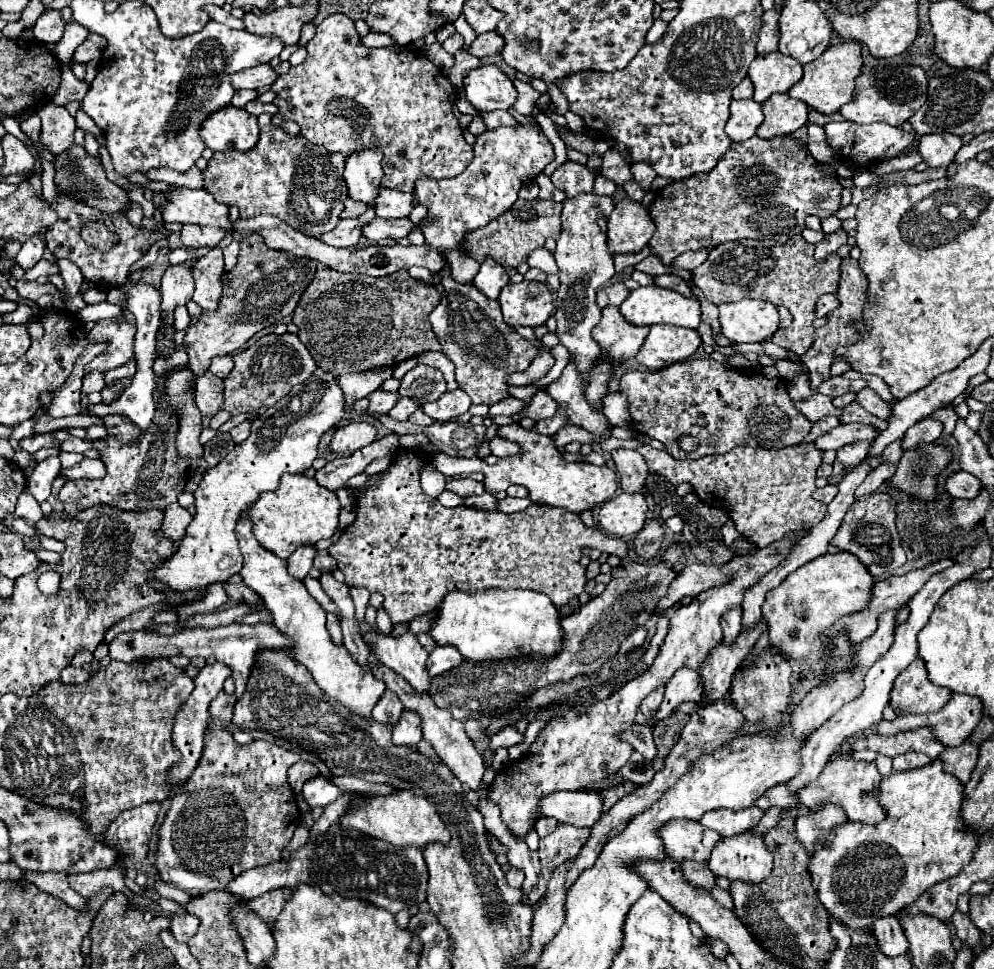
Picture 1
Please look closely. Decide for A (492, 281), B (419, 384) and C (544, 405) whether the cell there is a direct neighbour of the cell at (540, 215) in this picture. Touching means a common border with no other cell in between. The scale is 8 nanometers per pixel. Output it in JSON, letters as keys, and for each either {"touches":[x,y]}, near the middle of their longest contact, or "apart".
{"A":{"touches":[494,260]},"B":"apart","C":"apart"}

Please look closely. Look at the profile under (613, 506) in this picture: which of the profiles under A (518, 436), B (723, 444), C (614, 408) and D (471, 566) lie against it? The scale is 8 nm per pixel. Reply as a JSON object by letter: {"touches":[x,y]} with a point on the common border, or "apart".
{"A":{"touches":[609,499]},"B":"apart","C":"apart","D":{"touches":[611,534]}}

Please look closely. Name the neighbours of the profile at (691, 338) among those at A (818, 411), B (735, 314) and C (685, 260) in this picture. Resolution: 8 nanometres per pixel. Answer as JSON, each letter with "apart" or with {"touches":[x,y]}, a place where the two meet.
{"A":"apart","B":"apart","C":"apart"}

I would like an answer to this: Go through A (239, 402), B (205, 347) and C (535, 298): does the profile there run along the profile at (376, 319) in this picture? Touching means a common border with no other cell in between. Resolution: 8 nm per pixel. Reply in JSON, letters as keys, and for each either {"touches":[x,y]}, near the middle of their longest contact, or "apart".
{"A":{"touches":[307,349]},"B":{"touches":[303,291]},"C":"apart"}

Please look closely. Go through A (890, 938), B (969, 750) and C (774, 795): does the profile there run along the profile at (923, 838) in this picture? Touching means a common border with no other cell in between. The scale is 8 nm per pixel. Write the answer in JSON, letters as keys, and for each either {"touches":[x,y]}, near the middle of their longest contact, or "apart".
{"A":{"touches":[881,916]},"B":{"touches":[949,772]},"C":"apart"}

